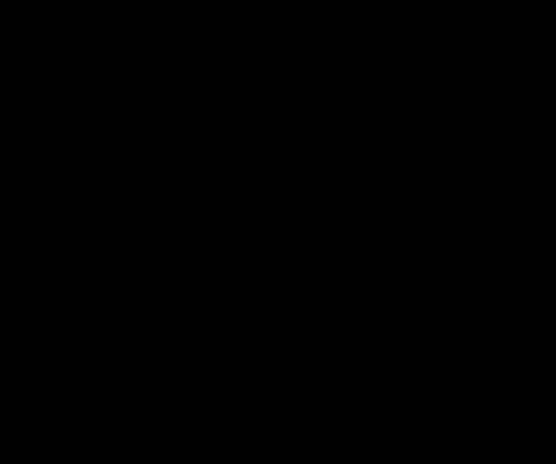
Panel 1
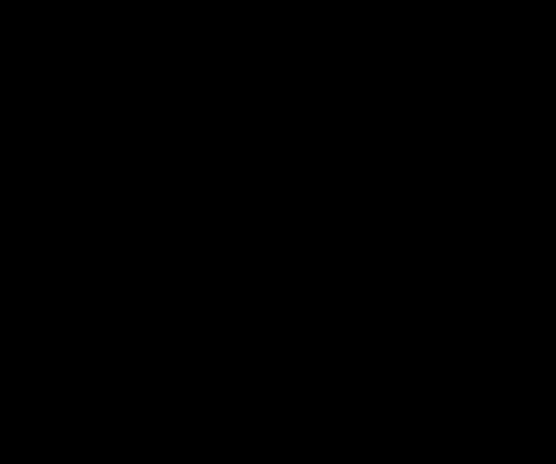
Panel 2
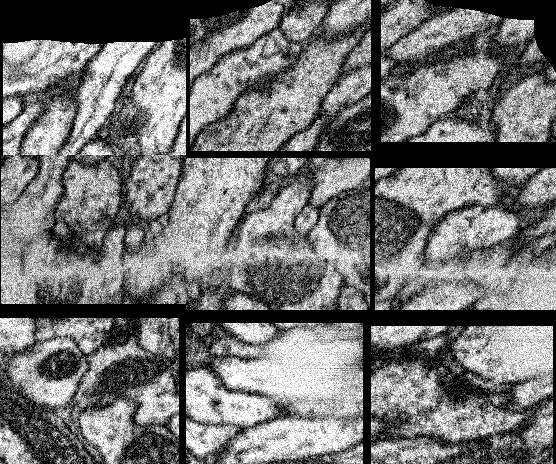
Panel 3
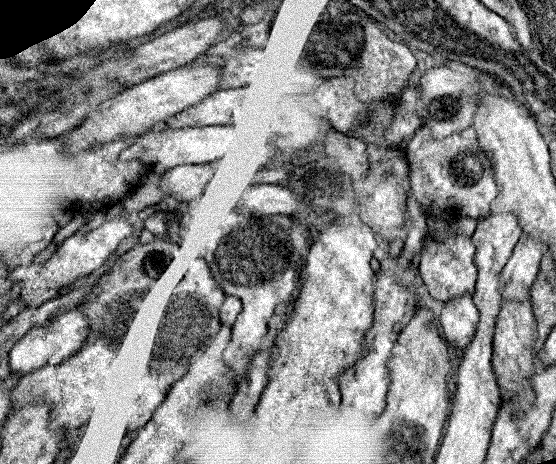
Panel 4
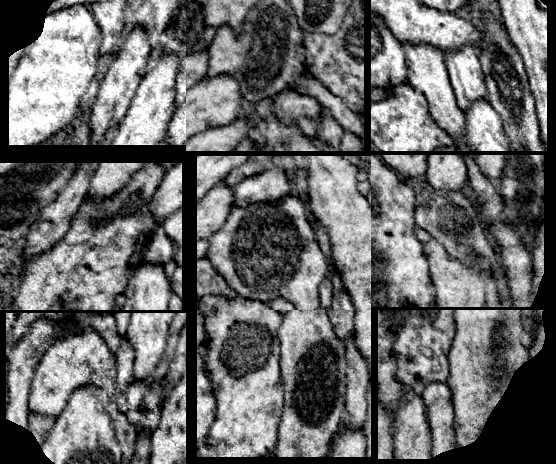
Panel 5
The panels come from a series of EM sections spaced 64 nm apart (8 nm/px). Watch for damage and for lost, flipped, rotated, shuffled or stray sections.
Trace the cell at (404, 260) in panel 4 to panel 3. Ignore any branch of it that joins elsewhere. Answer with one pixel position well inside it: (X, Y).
(113, 247)

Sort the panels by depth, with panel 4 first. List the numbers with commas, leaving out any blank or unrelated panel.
4, 3, 5

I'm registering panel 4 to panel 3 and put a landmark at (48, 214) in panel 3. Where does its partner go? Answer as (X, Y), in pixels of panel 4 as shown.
(484, 234)

